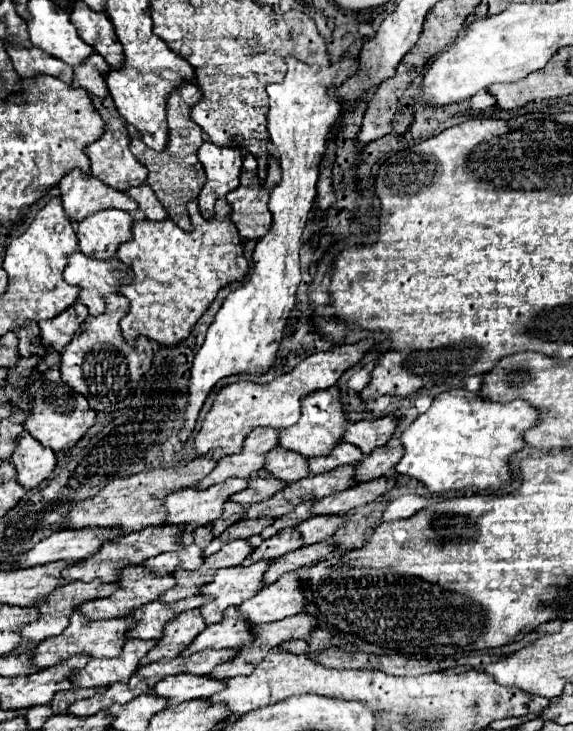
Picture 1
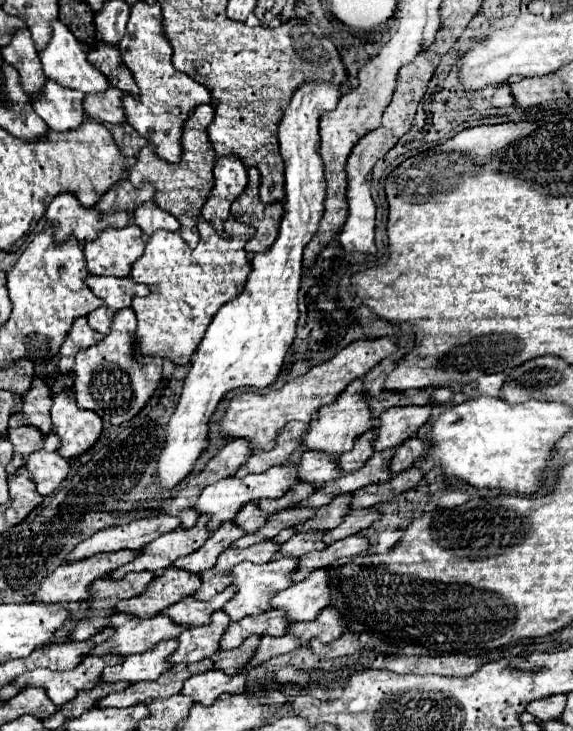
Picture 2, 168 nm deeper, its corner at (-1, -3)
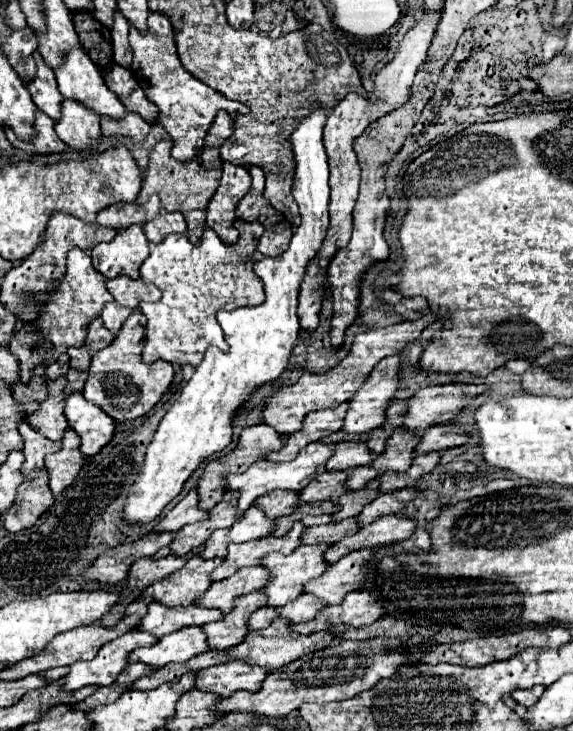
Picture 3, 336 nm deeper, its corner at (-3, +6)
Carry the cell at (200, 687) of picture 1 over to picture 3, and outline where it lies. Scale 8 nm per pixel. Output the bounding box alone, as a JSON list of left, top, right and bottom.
[197,660,271,698]

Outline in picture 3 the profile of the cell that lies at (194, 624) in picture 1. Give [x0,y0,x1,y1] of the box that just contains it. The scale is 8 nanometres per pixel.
[203,590,267,650]

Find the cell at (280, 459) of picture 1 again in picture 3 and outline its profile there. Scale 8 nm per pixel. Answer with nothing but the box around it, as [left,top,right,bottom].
[327,442,373,470]

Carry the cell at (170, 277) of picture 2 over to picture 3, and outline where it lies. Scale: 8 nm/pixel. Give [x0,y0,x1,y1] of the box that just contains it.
[139,220,265,366]

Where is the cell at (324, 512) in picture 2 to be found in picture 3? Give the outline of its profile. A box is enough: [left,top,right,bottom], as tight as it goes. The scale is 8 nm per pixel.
[333,480,379,520]

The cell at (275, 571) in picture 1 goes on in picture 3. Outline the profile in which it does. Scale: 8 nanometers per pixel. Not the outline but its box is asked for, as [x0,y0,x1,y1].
[325,514,415,564]

